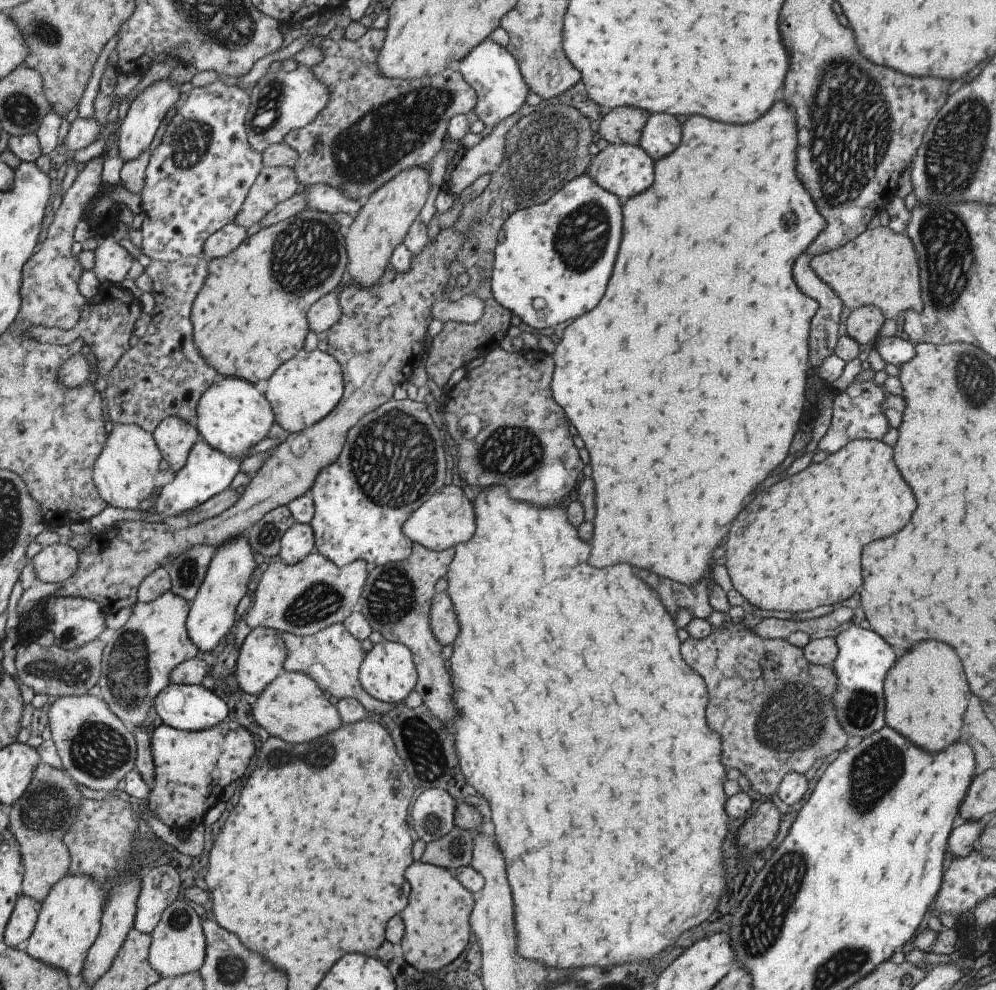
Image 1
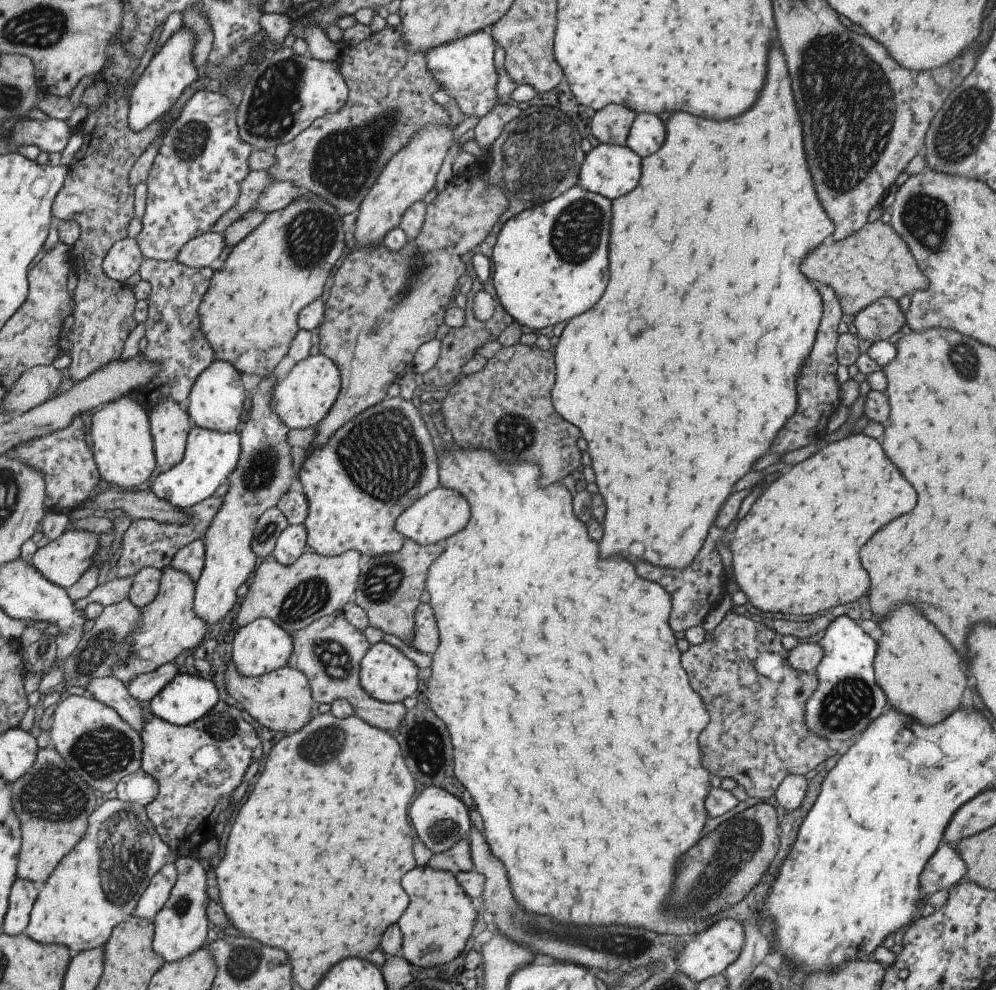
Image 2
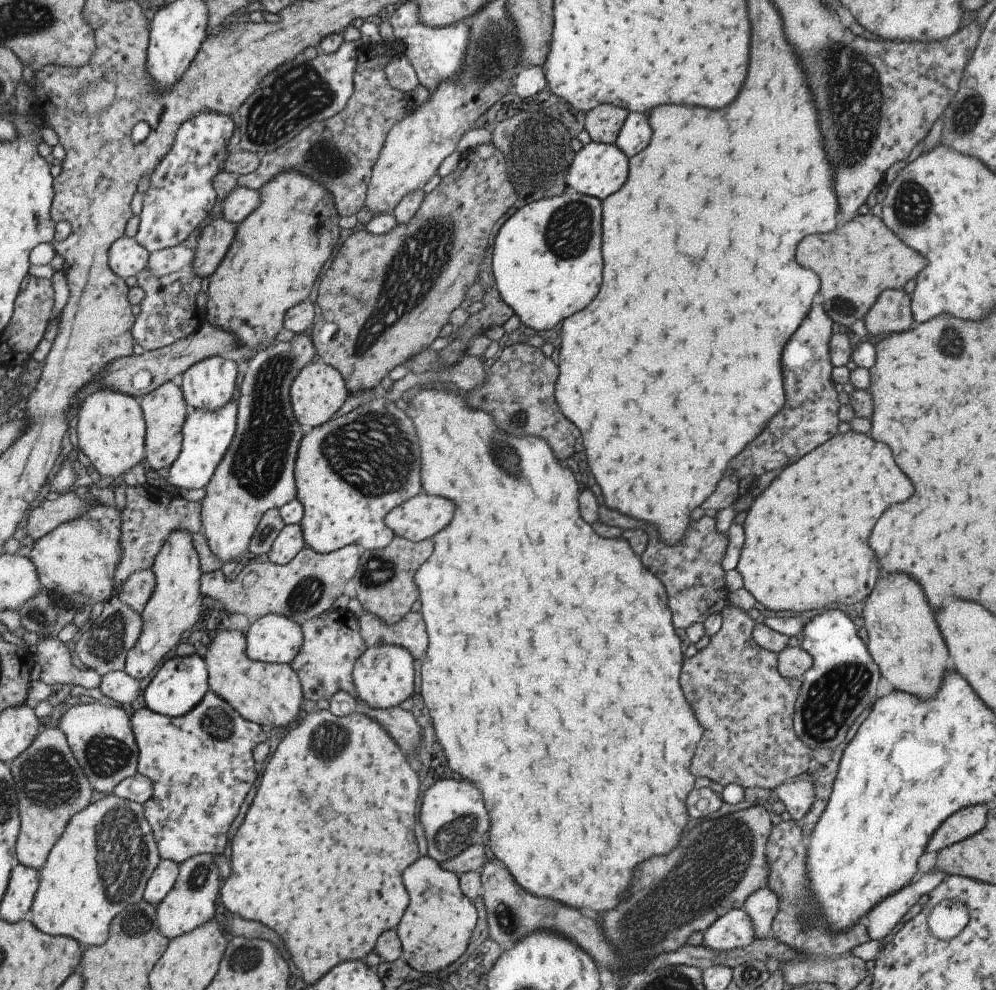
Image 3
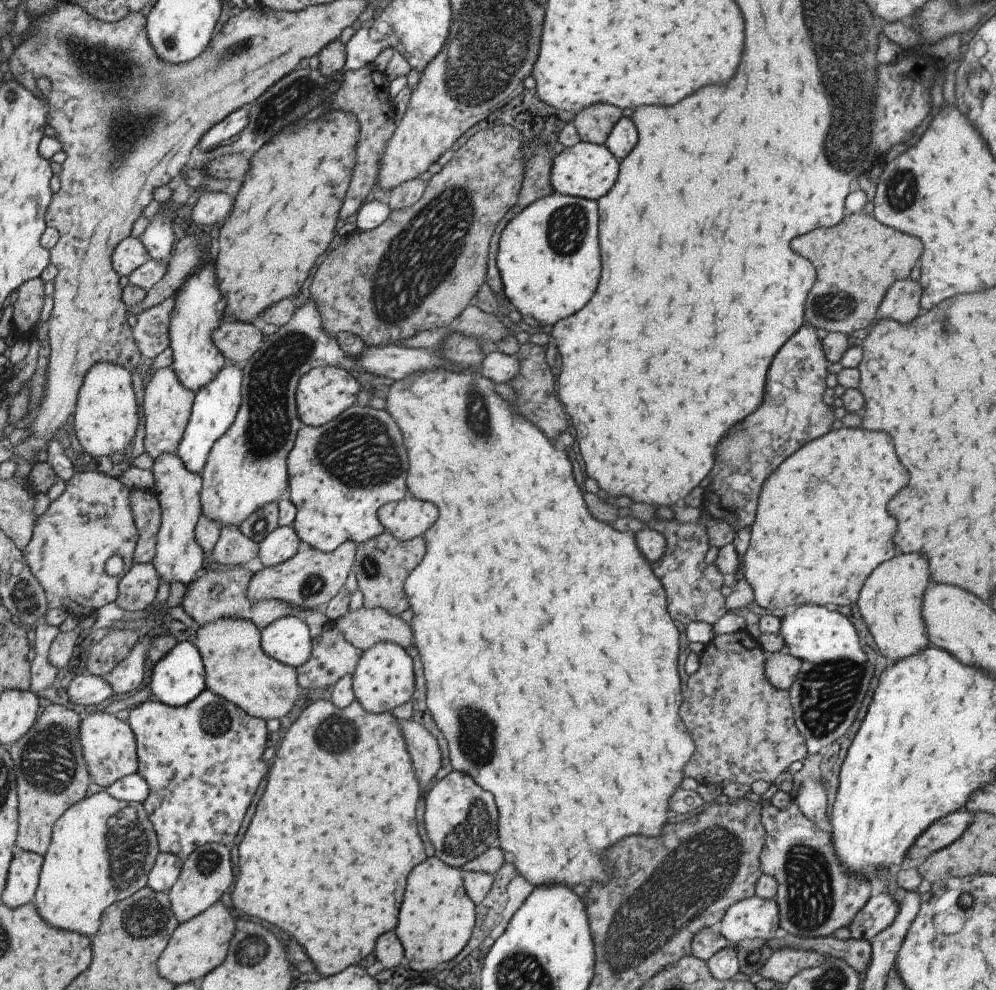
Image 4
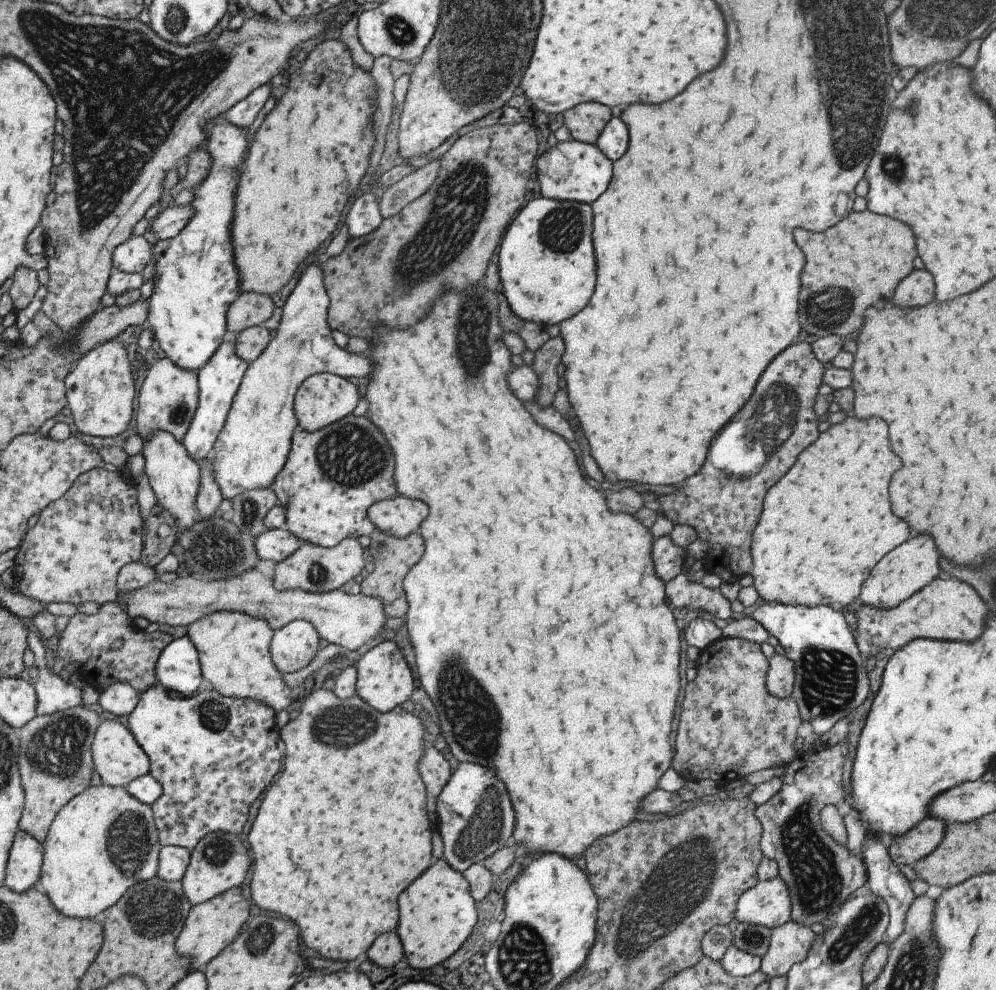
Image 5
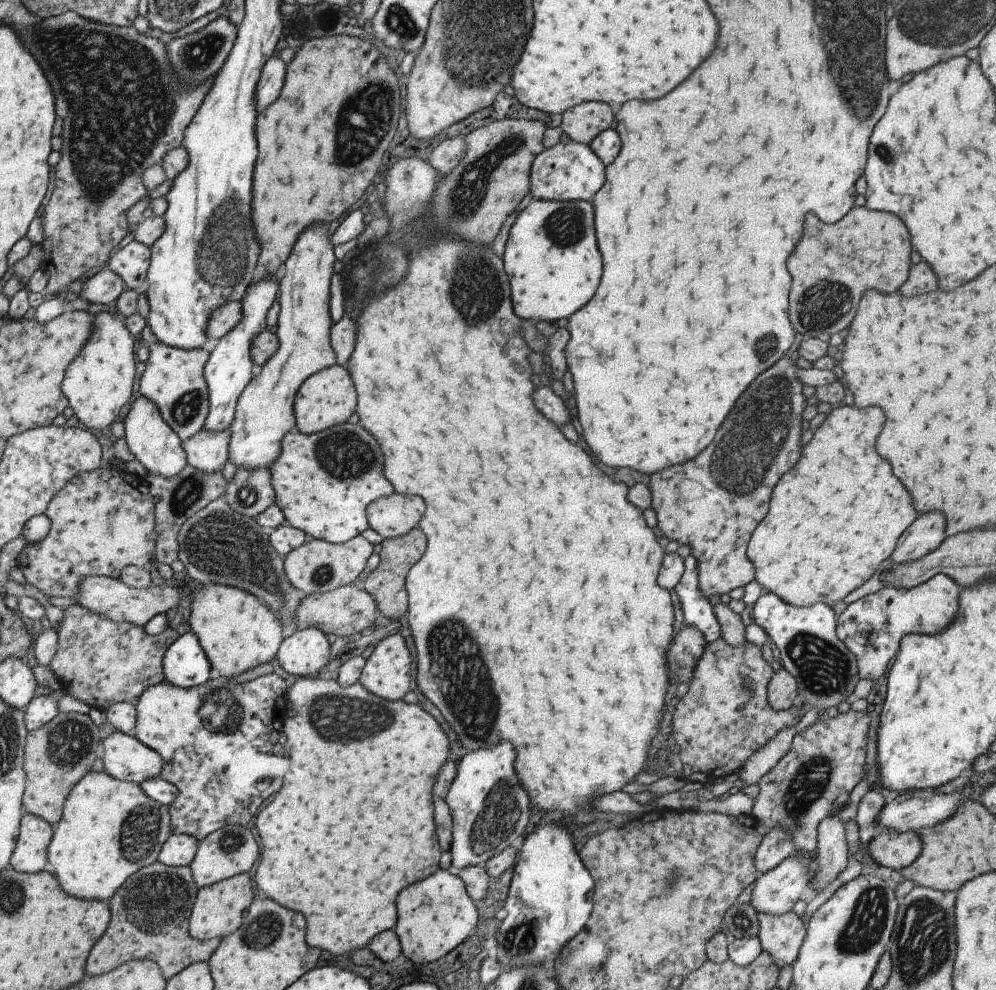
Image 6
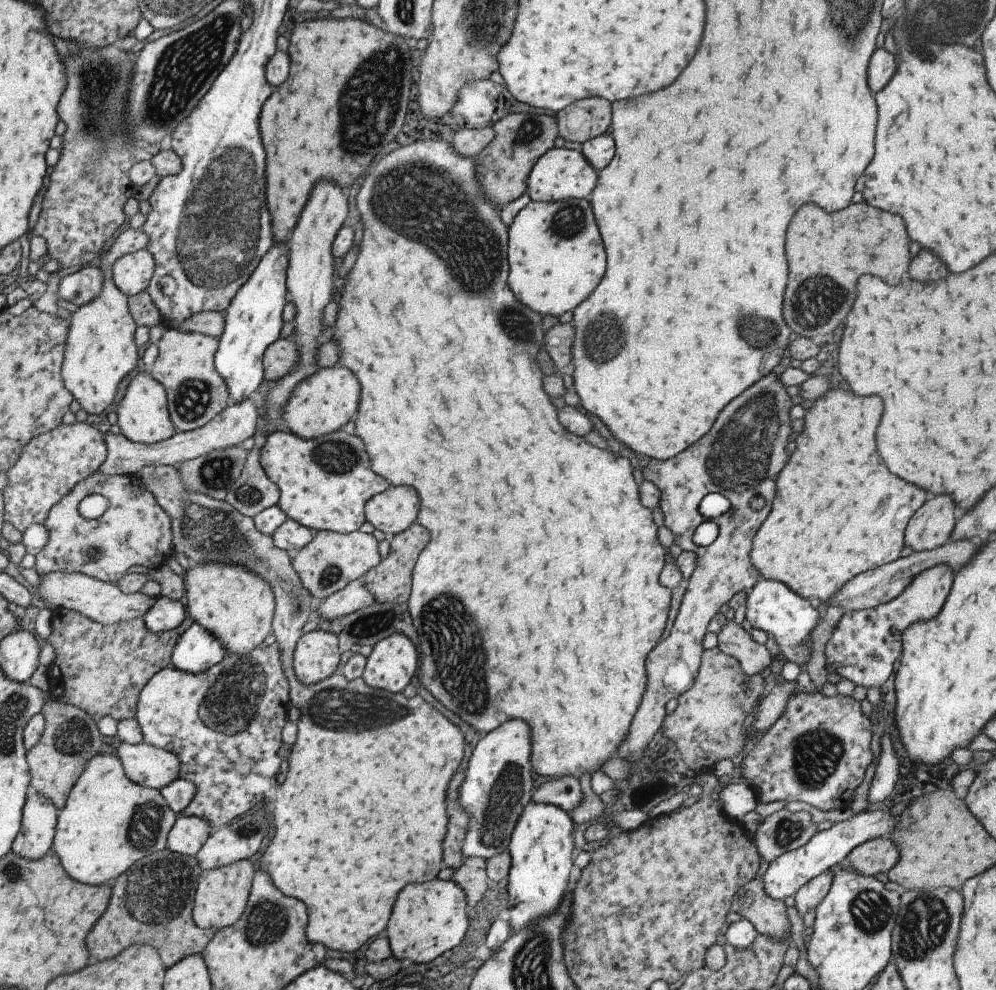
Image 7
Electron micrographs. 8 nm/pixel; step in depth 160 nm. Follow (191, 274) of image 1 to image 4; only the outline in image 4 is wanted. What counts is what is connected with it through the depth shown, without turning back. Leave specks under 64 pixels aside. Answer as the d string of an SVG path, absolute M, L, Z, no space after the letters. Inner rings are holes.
M172 295L136 314L132 338L138 352L149 360L169 344L169 316L173 312L173 304L175 298Z

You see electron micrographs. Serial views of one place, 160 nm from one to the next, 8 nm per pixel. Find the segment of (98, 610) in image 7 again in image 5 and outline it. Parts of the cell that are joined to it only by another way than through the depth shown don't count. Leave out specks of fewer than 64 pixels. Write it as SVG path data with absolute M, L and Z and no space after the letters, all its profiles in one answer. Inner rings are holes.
M255 568L222 581L202 580L193 574L183 571L176 579L169 582L162 582L156 578L144 587L134 591L126 593L125 591L117 590L117 592L117 598L122 601L124 610L131 620L144 618L149 622L157 622L157 624L187 627L188 624L200 619L204 614L211 614L215 611L237 611L238 613L245 613L246 615L264 620L273 630L277 630L288 622L299 619L310 622L316 628L322 640L341 646L341 650L344 652L357 650L359 646L365 644L366 640L374 638L377 635L383 637L385 632L382 631L382 626L386 616L382 612L382 602L378 598L361 593L351 595L343 591L342 588L324 593L312 593L299 589L277 590L273 586L272 580L266 578Z

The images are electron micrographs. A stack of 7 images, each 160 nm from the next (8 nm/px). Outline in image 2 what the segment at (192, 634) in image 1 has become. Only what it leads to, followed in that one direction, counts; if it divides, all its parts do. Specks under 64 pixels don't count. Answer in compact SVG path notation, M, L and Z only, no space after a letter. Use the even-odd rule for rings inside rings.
M273 376L262 379L251 390L247 422L243 422L239 429L241 456L237 460L237 468L233 468L233 472L227 476L227 492L205 532L204 566L194 584L192 610L201 622L205 622L206 627L220 622L231 611L237 588L245 583L259 563L250 546L257 518L265 510L276 507L277 500L289 491L289 484L297 480L291 448L287 444L287 432L290 429L273 414L269 406L271 388L277 380Z

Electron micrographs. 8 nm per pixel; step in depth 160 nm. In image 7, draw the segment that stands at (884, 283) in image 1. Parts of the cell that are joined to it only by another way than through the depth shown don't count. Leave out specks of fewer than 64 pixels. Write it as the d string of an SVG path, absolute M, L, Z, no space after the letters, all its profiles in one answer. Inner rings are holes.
M863 202L849 204L841 212L823 212L819 206L803 204L789 222L787 236L785 236L785 256L789 262L789 280L783 294L783 320L789 326L790 332L799 334L799 337L816 340L819 336L831 334L837 324L843 322L845 314L849 312L855 296L855 282L861 274L879 276L887 284L899 284L901 274L907 270L909 264L909 238L905 226L899 216L891 212L883 212L871 208ZM849 224L855 224L857 236L861 242L849 242Z

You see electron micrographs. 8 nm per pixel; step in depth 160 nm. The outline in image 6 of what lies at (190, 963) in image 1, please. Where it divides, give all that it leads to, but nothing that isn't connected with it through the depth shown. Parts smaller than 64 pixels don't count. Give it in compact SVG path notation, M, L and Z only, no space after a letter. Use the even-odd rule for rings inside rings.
M225 825L210 832L197 845L196 853L188 864L197 890L219 883L236 874L246 872L257 860L257 844L251 830L241 825Z

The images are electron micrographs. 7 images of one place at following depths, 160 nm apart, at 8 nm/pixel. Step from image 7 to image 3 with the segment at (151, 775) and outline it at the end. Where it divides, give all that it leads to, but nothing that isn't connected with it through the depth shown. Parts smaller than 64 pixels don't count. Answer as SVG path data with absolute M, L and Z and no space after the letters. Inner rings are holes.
M95 701L93 704L73 705L60 716L57 726L65 735L70 751L93 789L109 795L116 784L136 773L136 742L132 735L129 719L118 705L109 701Z

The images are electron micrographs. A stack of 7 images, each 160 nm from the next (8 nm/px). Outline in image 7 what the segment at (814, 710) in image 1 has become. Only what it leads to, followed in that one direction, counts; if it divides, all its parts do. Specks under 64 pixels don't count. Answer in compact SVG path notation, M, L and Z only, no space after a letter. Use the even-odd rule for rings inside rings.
M716 647L704 650L693 684L677 696L675 710L663 718L660 727L661 734L677 746L689 770L697 774L703 768L711 768L711 764L703 762L718 762L745 753L752 744L745 718L755 712L753 706L759 702L757 698L763 692L764 681L761 674L743 676L739 662Z

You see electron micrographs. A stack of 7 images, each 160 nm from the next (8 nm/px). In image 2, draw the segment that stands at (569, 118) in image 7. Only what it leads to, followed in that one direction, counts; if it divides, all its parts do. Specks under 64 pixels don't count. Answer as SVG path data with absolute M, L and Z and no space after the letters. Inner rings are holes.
M605 105L592 114L588 123L590 134L599 143L624 145L633 116L635 114L623 106Z

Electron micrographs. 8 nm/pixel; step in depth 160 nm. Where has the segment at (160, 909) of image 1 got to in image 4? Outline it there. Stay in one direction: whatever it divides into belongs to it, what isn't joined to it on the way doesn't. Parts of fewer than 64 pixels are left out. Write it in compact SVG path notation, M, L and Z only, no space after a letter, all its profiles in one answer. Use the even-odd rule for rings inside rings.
M158 853L148 872L147 887L155 892L167 893L177 880L182 859L171 853Z

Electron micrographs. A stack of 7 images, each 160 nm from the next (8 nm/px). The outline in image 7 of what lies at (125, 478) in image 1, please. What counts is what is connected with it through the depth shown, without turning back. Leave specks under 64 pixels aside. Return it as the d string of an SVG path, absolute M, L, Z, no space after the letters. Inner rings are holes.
M128 228L116 236L113 244L101 254L98 267L103 274L101 292L89 304L79 306L68 318L69 328L65 338L60 378L73 400L90 418L97 419L112 404L119 382L137 364L137 346L134 342L136 325L127 310L127 295L119 292L111 280L111 266L125 254L145 249L145 244L147 234L137 228Z

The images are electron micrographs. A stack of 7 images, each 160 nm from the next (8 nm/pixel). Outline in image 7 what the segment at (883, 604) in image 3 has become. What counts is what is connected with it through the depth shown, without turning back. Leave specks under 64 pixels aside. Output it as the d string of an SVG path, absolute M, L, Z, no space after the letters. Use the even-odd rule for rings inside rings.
M949 494L933 496L911 516L905 526L903 542L914 552L929 551L946 543L957 518Z

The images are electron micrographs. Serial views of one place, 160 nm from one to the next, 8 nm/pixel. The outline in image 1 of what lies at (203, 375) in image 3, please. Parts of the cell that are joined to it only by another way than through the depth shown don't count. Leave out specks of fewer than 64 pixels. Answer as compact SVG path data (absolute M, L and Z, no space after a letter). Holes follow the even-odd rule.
M217 376L211 388L201 394L196 410L193 426L200 438L205 440L205 444L209 444L209 448L223 452L223 456L233 456L240 463L250 456L249 452L257 444L267 438L274 418L264 394L251 383L239 378Z

